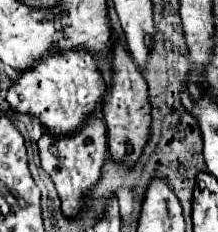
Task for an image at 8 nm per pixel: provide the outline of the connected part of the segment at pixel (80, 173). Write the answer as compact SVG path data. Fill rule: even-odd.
M91 114L85 124L69 134L69 138L53 138L49 130L43 130L43 136L37 142L41 166L55 182L55 188L61 198L61 210L65 216L75 216L81 208L81 196L93 188L101 176L101 164L107 152L107 128L99 114Z

